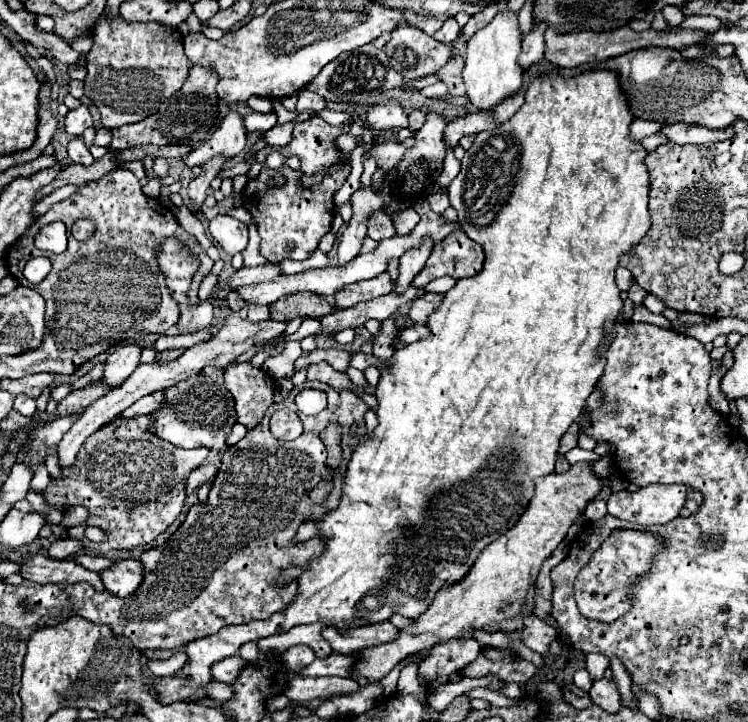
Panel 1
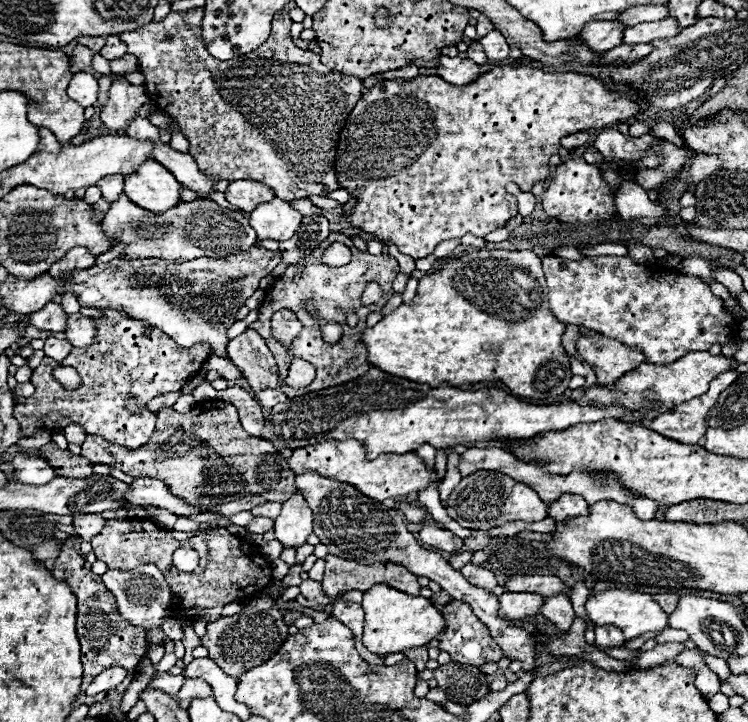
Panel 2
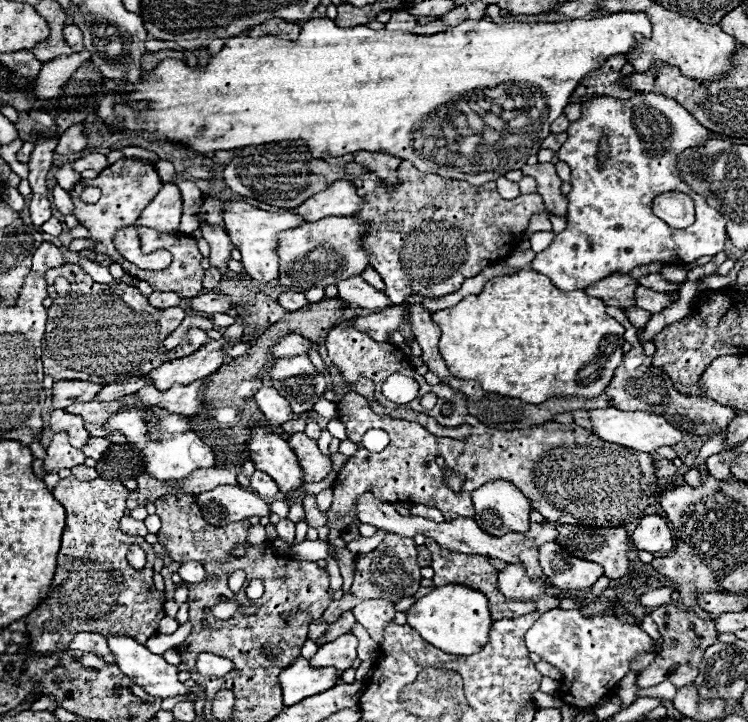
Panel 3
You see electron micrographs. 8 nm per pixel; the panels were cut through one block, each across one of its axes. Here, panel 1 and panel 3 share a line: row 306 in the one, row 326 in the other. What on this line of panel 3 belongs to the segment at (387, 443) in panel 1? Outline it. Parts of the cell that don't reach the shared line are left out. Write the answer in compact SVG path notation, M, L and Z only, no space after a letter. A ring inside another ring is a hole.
M522 268L512 276L496 276L492 278L488 284L484 284L482 294L476 296L466 296L464 300L460 300L458 304L438 310L432 314L432 320L440 326L442 330L442 338L440 338L440 354L446 360L448 368L452 370L452 374L456 374L456 378L462 380L476 380L482 384L482 388L486 392L498 392L504 396L512 396L512 398L524 398L524 402L544 402L548 398L554 396L582 396L582 398L592 398L596 394L602 394L604 388L608 386L608 382L612 380L612 374L616 370L616 366L620 366L622 362L622 344L624 344L624 328L606 314L606 304L600 298L592 298L588 296L584 290L574 290L574 292L562 292L558 290L544 274L534 272L530 268Z

